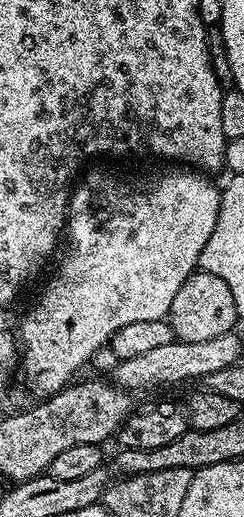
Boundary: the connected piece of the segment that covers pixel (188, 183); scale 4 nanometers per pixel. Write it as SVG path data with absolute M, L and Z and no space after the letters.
M168 168L165 174L152 178L149 182L135 182L129 180L126 183L104 182L104 178L92 178L92 182L81 181L71 191L68 200L68 216L66 219L66 242L68 247L59 255L60 267L56 275L45 284L36 298L36 303L24 314L20 322L20 334L18 330L18 370L24 373L24 386L33 394L33 399L43 400L57 394L77 377L76 373L99 352L111 343L112 335L118 332L118 328L126 328L126 324L134 324L137 320L167 319L170 312L170 304L174 304L174 296L178 296L178 288L200 265L200 253L206 248L206 240L210 240L210 232L214 232L214 224L218 224L218 208L220 207L221 187L211 182L211 177L205 176L195 168Z

